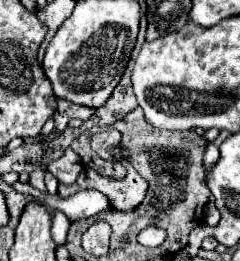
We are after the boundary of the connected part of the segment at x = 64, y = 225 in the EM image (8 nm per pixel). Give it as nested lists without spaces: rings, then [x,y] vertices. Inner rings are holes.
[[[55,210],[55,216],[53,216],[53,234],[55,234],[55,240],[57,244],[65,244],[67,240],[67,232],[69,232],[69,218],[61,212],[61,210]]]

